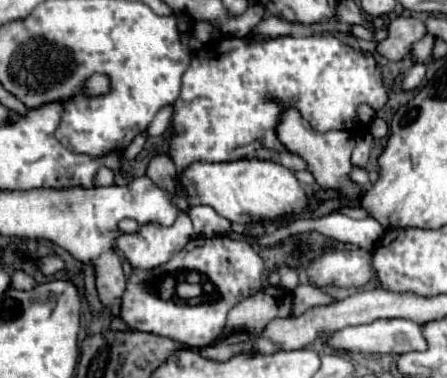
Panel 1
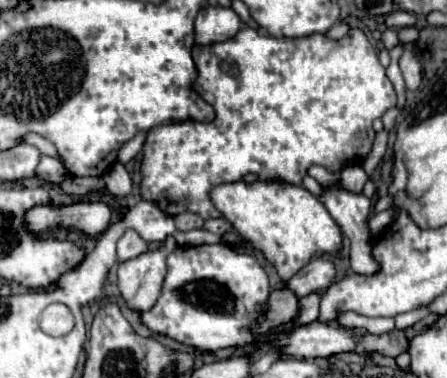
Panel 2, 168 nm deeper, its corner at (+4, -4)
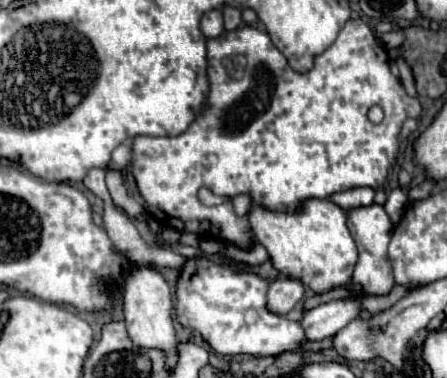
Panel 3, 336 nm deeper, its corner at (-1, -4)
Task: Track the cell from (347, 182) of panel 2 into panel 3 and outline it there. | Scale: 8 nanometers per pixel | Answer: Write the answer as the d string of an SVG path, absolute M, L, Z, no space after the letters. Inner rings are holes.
M355 187L349 191L341 191L341 193L333 193L329 199L339 205L341 209L353 209L353 207L361 207L361 205L371 205L373 203L373 195L375 191L371 187Z

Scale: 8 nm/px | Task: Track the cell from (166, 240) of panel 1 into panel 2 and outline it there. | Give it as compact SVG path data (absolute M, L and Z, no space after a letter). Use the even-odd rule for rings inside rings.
M168 239L162 249L146 251L118 265L118 289L126 305L140 313L154 307L166 277L166 257L176 249L176 241Z

